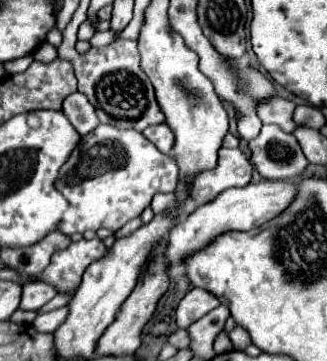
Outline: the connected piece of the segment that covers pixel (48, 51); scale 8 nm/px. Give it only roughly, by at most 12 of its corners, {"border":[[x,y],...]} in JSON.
{"border":[[42,43],[34,55],[40,63],[58,59],[56,49],[50,43]]}

